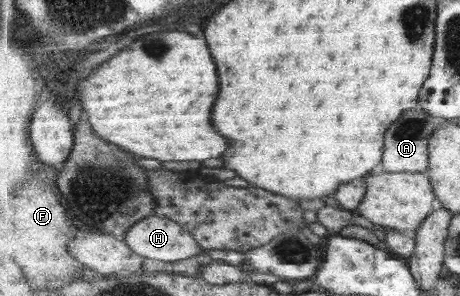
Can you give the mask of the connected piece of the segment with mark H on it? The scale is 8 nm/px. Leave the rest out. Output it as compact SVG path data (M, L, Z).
M157 214L135 223L127 231L125 242L141 257L171 263L204 252L203 246L185 226Z

